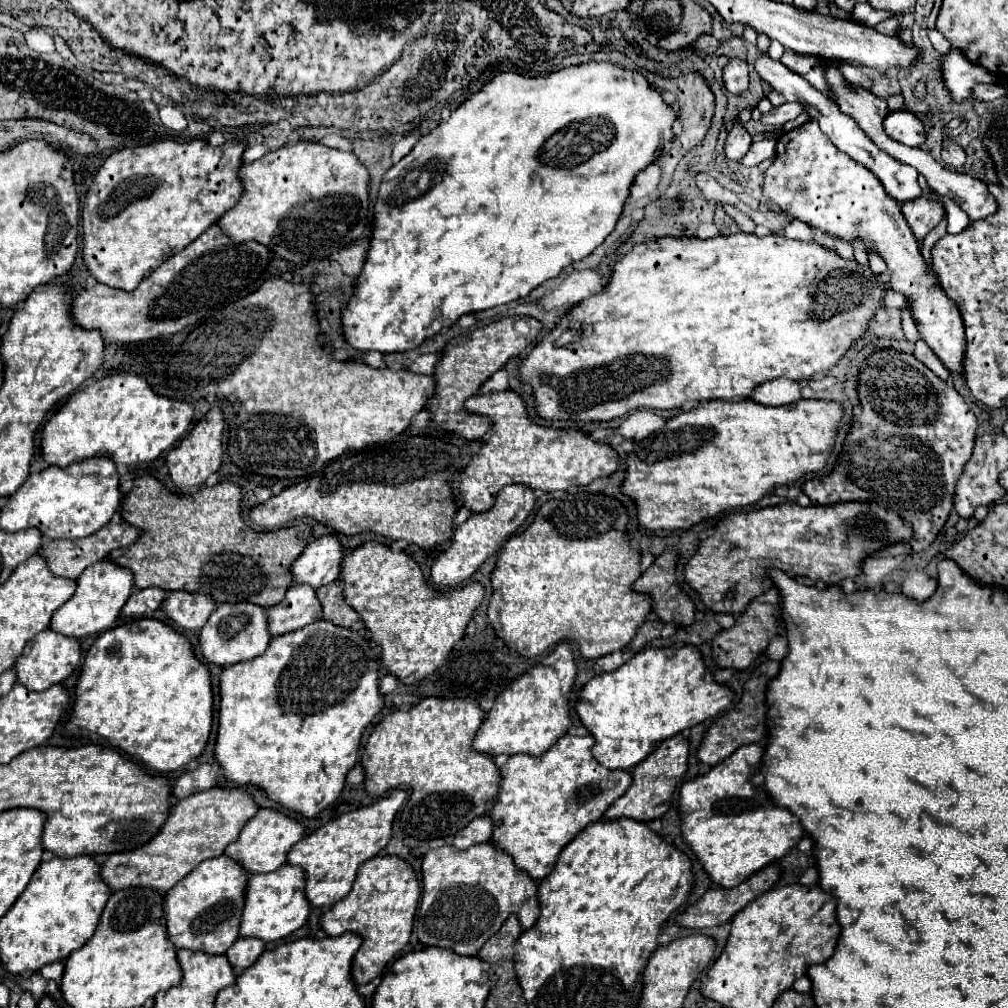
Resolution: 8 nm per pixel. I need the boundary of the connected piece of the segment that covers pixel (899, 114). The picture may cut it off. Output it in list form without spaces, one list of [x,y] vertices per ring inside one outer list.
[[[890,111],[884,117],[884,131],[890,139],[904,143],[908,147],[920,147],[926,141],[926,127],[924,123],[910,111]]]

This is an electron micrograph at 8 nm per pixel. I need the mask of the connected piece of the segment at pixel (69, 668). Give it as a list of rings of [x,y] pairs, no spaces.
[[[46,629],[42,633],[38,633],[32,641],[28,641],[28,645],[24,647],[22,657],[16,661],[14,669],[18,673],[18,681],[22,685],[26,685],[32,691],[44,691],[54,683],[62,683],[64,679],[68,679],[74,669],[80,665],[82,661],[82,647],[80,647],[80,639],[74,637],[64,637],[52,629]]]

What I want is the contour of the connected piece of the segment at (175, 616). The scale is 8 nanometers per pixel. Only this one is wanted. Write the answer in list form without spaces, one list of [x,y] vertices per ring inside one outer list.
[[[172,591],[166,595],[162,603],[162,611],[182,629],[194,631],[202,629],[212,611],[216,609],[216,601],[212,597],[204,597],[200,593],[184,593]]]

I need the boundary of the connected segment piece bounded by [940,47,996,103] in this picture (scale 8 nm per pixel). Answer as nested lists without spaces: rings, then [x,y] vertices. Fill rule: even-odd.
[[[956,47],[942,55],[940,61],[942,83],[954,103],[964,103],[966,99],[972,99],[972,89],[976,83],[996,81],[996,75],[986,73],[986,69],[976,63],[970,63]]]

